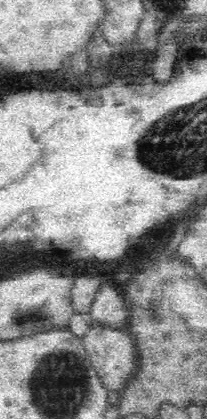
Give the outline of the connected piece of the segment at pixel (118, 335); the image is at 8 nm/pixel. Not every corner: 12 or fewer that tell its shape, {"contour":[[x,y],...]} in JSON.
{"contour":[[94,321],[82,338],[105,387],[121,392],[136,369],[127,329]]}

